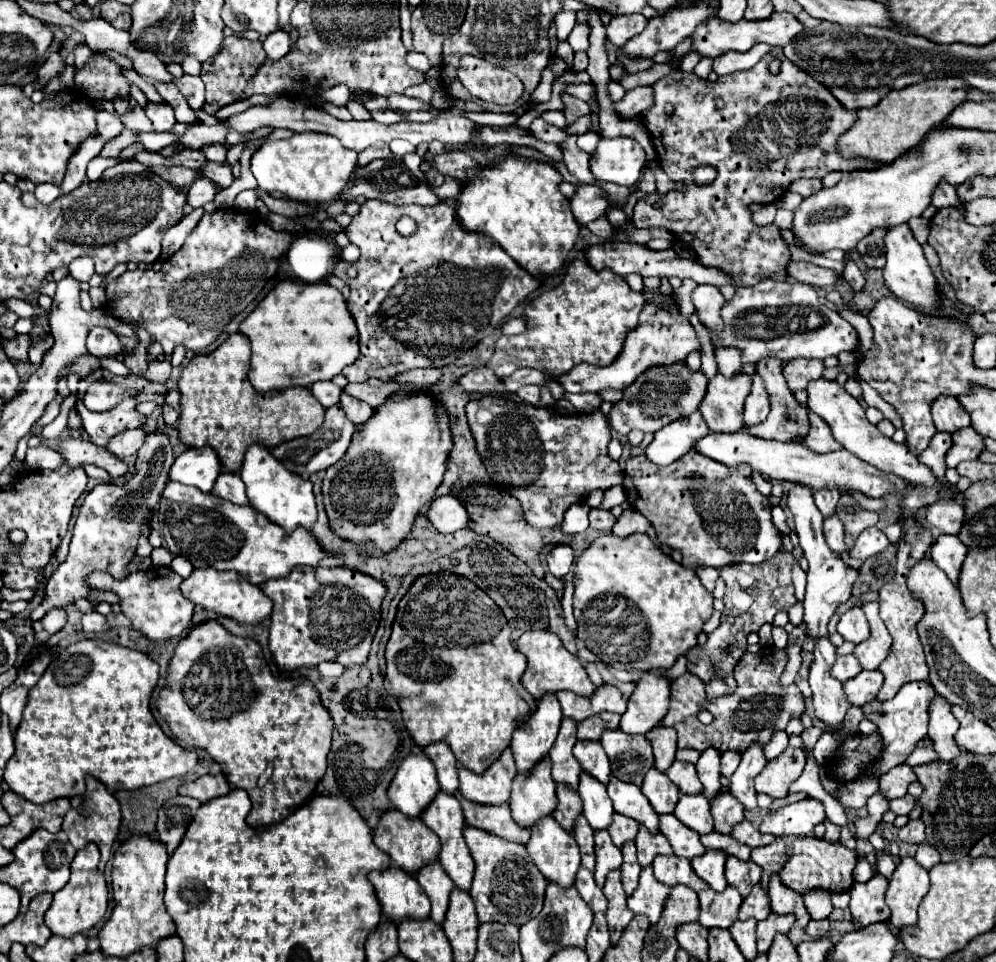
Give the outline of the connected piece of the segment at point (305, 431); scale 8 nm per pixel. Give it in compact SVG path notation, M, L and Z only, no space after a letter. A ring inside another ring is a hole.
M240 332L232 334L212 354L192 358L180 374L180 420L178 436L190 448L212 446L226 472L236 472L242 466L244 454L254 442L272 448L276 444L308 436L324 422L324 406L314 398L310 388L286 388L258 392L248 382L250 344Z

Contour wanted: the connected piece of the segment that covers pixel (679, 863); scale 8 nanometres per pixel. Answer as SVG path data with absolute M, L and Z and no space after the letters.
M658 856L652 868L654 868L656 880L660 880L670 888L676 884L684 884L694 892L702 892L708 888L708 884L704 884L696 876L696 872L692 872L692 866L688 860L676 860L676 856Z

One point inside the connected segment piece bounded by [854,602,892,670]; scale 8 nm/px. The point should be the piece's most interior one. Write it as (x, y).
(874, 650)

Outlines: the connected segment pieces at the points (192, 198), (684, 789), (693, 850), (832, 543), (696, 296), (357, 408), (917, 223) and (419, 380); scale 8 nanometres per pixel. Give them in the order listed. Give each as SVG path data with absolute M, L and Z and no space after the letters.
M200 174L200 176L196 176L194 184L192 184L190 190L188 190L188 204L190 204L192 208L200 208L200 206L204 206L206 202L212 202L216 192L218 192L218 190L216 190L214 182Z
M674 762L666 776L680 788L682 794L700 794L700 780L696 776L696 768L694 764L688 762Z
M674 814L660 816L660 832L668 838L676 856L692 860L692 858L704 854L700 836L696 836L690 828L684 828L684 824L680 824L680 820L676 820Z
M836 516L824 520L824 538L826 538L826 544L830 546L830 550L836 552L836 556L842 556L842 552L844 552L844 526Z
M700 284L692 292L692 304L698 310L700 322L704 322L712 330L720 330L722 328L720 308L724 306L724 298L722 298L718 288L712 288L708 284Z
M342 394L340 404L342 404L346 416L348 416L356 426L358 426L358 424L364 424L364 422L374 414L374 410L372 410L366 402L360 402L360 400L356 400L356 398L348 396L348 394Z
M918 216L916 220L910 220L910 222L908 222L908 228L912 230L912 234L916 236L916 240L918 240L920 244L926 242L928 230L930 230L930 222L928 222L928 220L924 220L922 216Z
M406 370L402 374L398 374L396 378L392 378L394 382L406 382L406 384L414 384L420 388L428 388L432 384L436 384L442 376L442 370Z

